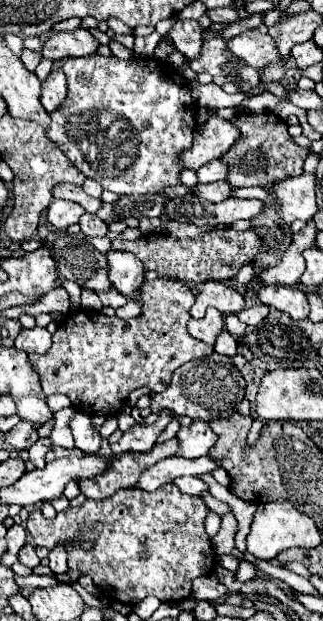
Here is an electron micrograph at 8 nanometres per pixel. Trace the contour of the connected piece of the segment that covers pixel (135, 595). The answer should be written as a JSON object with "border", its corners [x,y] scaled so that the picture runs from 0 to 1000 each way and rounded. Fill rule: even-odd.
{"border":[[[514,778],[477,794],[446,794],[433,787],[378,787],[328,807],[266,804],[248,816],[211,816],[173,826],[167,836],[136,836],[124,823],[99,823],[80,839],[80,858],[105,871],[105,878],[124,881],[167,884],[180,874],[195,874],[211,913],[279,926],[291,942],[310,945],[353,968],[421,974],[446,961],[477,958],[495,968],[551,971],[588,961],[594,936],[650,923],[669,907],[669,890],[632,855],[632,836],[638,813],[625,813],[625,804],[570,797],[539,787],[533,778]],[[214,868],[223,870],[217,876],[207,874]]]}

